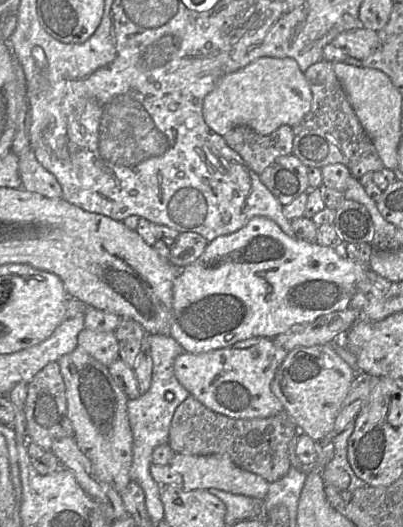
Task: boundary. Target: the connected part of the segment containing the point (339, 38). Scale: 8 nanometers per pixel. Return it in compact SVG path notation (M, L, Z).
M362 26L338 34L331 42L348 56L363 60L371 55L379 46L380 38L376 31Z

